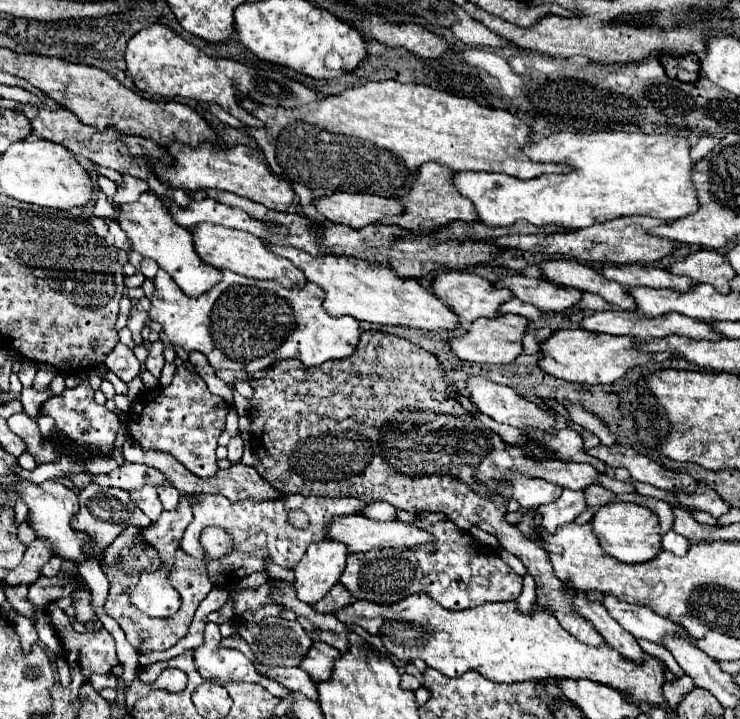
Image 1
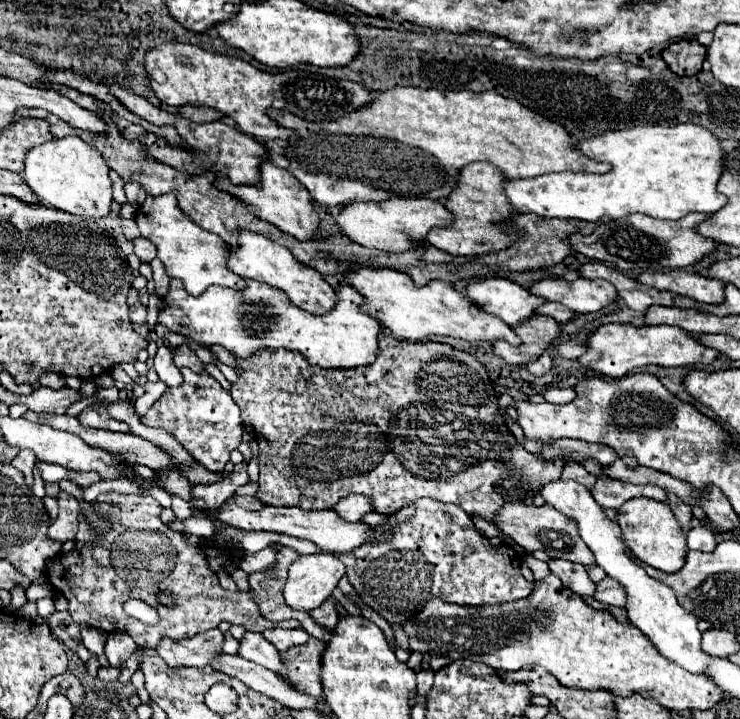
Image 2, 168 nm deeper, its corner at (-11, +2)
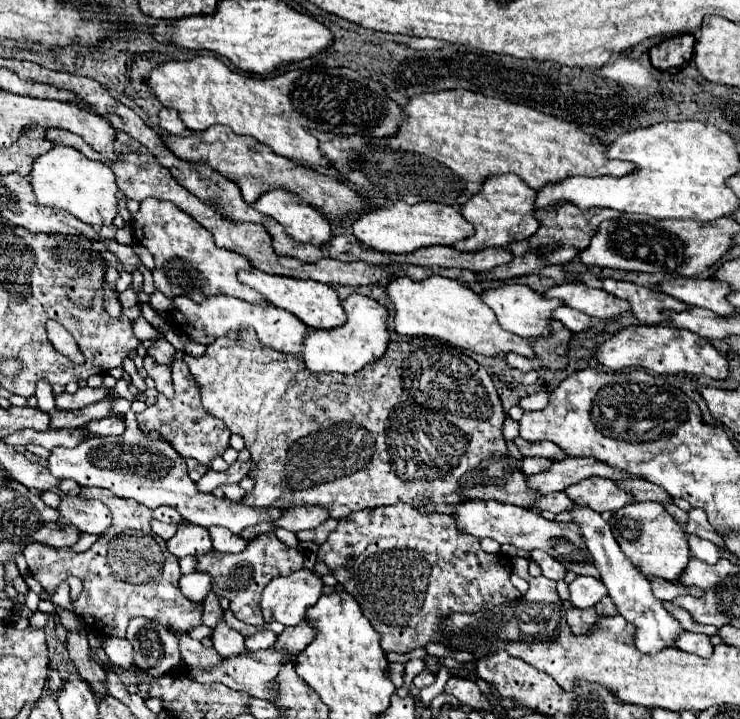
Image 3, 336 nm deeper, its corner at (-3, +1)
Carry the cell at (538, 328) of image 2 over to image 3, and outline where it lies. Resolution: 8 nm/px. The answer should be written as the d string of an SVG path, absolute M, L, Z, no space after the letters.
M551 321L549 323L551 333L539 339L529 339L535 357L527 359L527 357L519 357L515 353L507 353L505 361L511 367L517 367L521 371L531 371L531 369L539 369L539 367L549 367L549 369L561 369L567 365L567 345L569 345L569 337L573 335L563 323L559 321Z

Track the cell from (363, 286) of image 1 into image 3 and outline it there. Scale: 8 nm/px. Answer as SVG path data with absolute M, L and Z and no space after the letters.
M395 277L385 285L385 293L395 307L395 331L399 335L443 339L455 347L471 349L481 355L499 355L509 351L523 357L535 355L527 339L503 331L491 307L483 305L479 295L459 281L451 281L447 277L429 277L425 281Z

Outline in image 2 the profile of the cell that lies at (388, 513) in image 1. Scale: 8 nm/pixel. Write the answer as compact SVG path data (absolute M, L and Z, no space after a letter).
M349 494L347 498L341 498L333 510L347 522L359 522L363 514L371 512L371 504L361 494Z

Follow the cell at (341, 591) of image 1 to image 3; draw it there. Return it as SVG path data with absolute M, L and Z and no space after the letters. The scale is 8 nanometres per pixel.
M303 619L295 627L285 627L285 631L279 635L275 643L275 649L289 649L291 653L299 653L307 647L307 643L315 639L315 635L315 627L307 619Z

